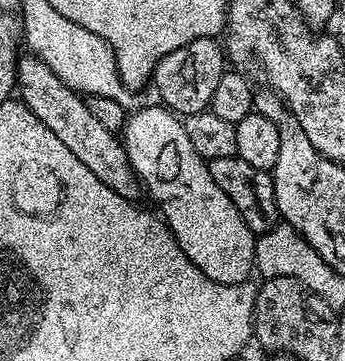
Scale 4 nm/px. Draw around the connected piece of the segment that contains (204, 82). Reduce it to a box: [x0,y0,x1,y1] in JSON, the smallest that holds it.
[151,37,227,118]

